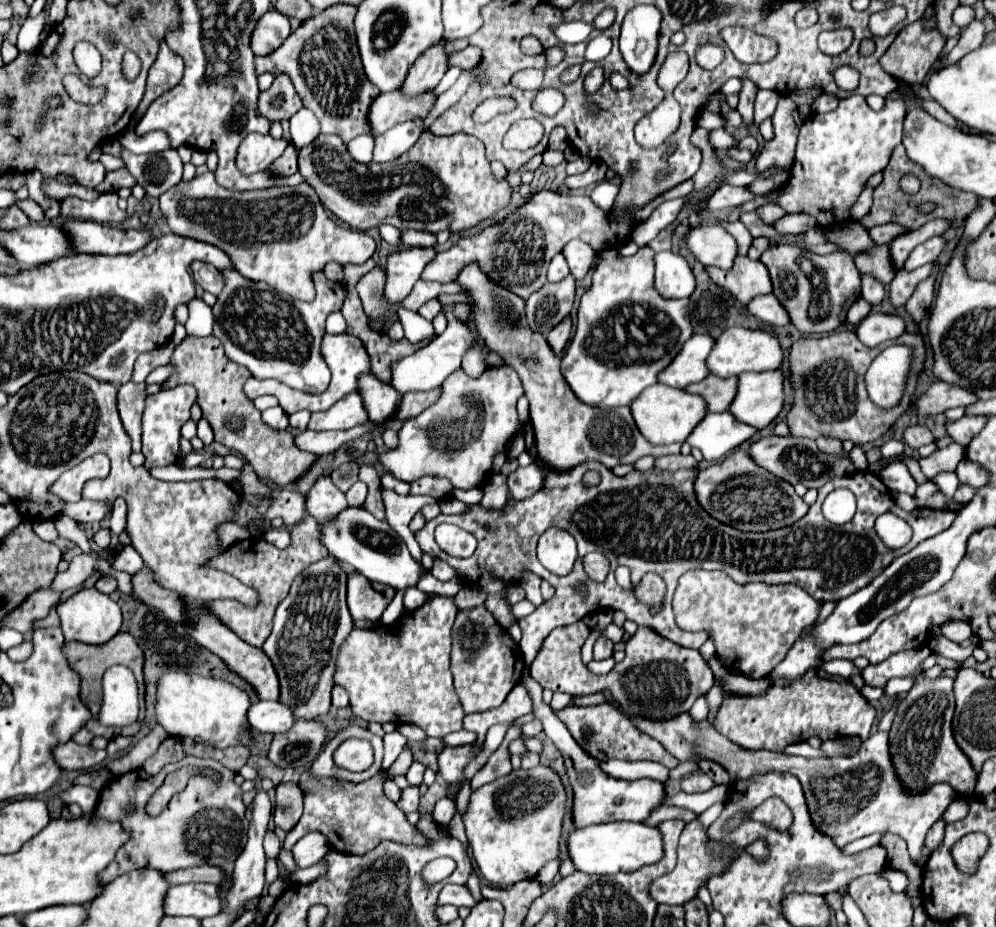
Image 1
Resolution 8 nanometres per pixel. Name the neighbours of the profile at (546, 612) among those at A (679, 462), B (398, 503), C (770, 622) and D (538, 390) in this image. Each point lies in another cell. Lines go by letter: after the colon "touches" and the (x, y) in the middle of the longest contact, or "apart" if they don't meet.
A: touches (674, 471)
B: touches (418, 543)
C: touches (751, 582)
D: touches (560, 470)

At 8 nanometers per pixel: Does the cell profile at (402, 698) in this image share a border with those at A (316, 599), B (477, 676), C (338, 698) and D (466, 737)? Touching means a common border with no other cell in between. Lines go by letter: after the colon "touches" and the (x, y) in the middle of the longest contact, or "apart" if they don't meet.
A: touches (337, 655)
B: touches (450, 668)
C: touches (345, 690)
D: touches (451, 732)

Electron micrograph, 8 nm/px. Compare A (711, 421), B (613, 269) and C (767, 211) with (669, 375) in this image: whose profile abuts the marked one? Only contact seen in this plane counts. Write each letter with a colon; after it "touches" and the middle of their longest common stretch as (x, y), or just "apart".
A: apart
B: touches (674, 356)
C: apart

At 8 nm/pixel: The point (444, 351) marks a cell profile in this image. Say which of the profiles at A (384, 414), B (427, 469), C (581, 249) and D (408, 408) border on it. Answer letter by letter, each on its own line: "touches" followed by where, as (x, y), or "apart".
A: touches (395, 389)
B: touches (449, 375)
C: apart
D: touches (420, 390)

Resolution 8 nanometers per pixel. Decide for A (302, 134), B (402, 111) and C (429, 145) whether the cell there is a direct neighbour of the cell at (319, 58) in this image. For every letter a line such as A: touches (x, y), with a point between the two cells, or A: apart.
A: touches (315, 116)
B: touches (369, 111)
C: touches (334, 135)

